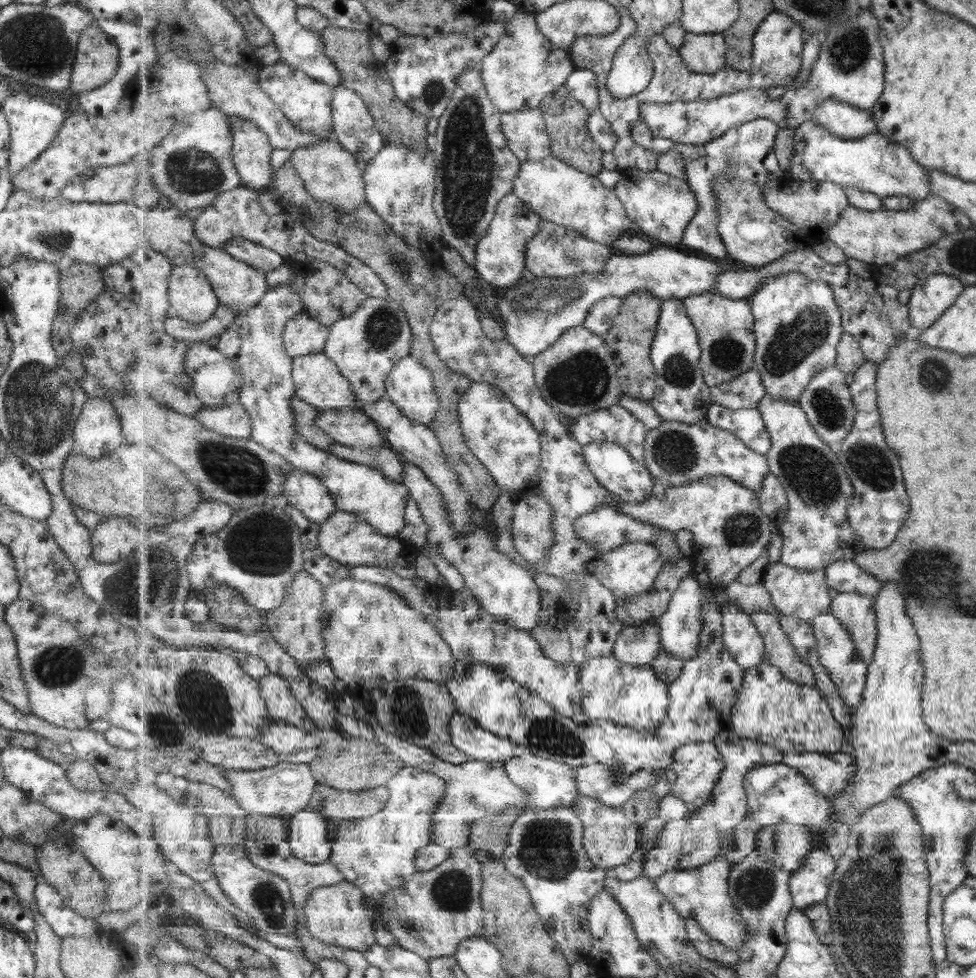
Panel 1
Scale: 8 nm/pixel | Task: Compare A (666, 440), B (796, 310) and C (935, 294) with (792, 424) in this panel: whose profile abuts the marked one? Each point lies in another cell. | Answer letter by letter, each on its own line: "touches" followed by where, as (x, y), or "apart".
A: touches (768, 463)
B: touches (780, 398)
C: apart

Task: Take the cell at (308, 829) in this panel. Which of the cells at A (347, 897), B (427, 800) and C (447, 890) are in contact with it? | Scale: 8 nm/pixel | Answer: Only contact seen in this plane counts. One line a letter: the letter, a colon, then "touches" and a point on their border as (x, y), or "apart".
A: apart
B: touches (332, 844)
C: apart

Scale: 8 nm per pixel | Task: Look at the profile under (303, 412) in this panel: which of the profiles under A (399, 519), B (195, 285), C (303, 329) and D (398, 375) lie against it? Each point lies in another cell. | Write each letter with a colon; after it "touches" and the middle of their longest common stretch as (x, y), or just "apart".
A: touches (299, 433)
B: apart
C: apart
D: apart

